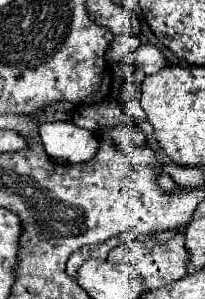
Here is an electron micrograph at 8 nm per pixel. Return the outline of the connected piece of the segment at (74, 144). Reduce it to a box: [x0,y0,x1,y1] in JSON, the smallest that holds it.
[40,121,98,165]

